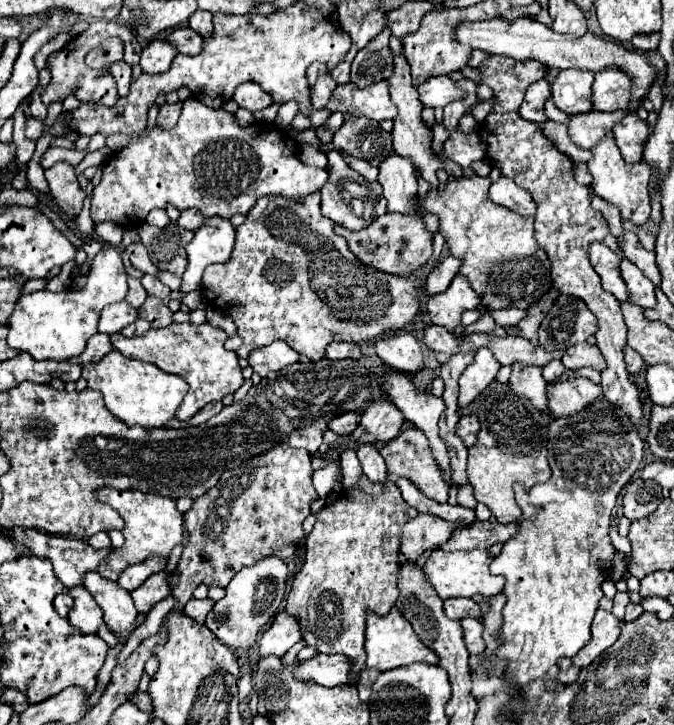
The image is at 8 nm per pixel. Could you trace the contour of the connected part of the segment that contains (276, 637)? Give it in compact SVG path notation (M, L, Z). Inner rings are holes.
M283 610L275 616L273 624L263 632L259 640L259 652L261 656L271 656L271 654L283 656L299 640L301 640L299 620L295 620L295 616Z

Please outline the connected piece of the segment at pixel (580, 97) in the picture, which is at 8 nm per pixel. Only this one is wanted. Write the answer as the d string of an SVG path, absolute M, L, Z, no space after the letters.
M561 70L551 88L553 88L553 102L559 110L567 114L581 114L591 110L591 84L593 74L583 70Z

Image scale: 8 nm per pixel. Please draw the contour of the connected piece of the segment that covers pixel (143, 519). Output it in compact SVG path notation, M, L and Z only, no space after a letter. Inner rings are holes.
M99 488L95 490L95 496L101 504L111 506L125 522L125 528L121 530L125 536L125 544L121 548L113 548L111 556L99 566L99 574L107 580L117 580L121 572L137 562L143 562L145 558L153 554L169 556L171 550L183 542L183 514L177 512L175 500L167 500L165 496L151 494L151 492L139 492L139 490L115 490L115 488Z

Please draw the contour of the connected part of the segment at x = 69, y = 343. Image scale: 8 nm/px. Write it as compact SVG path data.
M105 244L101 248L101 252L93 258L93 270L89 272L89 280L83 290L67 290L61 294L53 294L49 290L39 290L33 294L19 296L17 306L7 322L7 326L9 326L7 344L11 348L29 352L35 360L59 360L61 362L61 360L69 360L71 356L79 356L83 352L87 340L97 332L97 322L99 322L101 310L111 302L121 302L125 296L127 296L127 270L123 266L121 254L115 246Z

